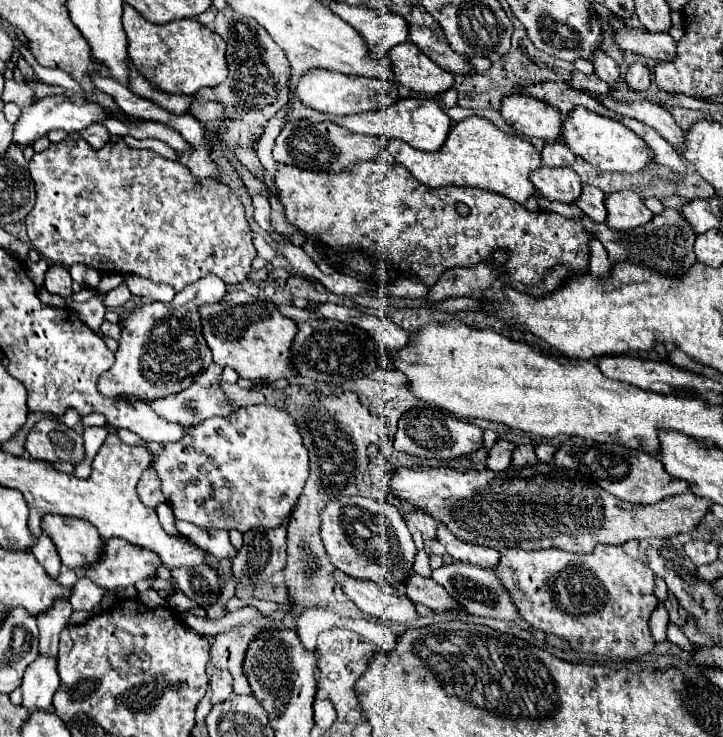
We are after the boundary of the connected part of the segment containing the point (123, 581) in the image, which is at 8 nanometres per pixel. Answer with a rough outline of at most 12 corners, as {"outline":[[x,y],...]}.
{"outline":[[123,538],[105,542],[85,576],[115,590],[157,576],[151,550]]}

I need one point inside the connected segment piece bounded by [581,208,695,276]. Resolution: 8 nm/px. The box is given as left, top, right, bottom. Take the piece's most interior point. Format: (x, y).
(665, 244)

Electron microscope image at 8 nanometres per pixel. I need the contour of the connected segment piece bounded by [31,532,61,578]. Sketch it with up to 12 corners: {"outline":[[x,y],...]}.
{"outline":[[45,532],[31,552],[51,578],[57,578],[61,558]]}

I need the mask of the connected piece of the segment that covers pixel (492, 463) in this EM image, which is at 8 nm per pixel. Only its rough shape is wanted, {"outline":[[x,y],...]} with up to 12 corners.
{"outline":[[499,438],[491,448],[487,466],[507,470],[515,444]]}

